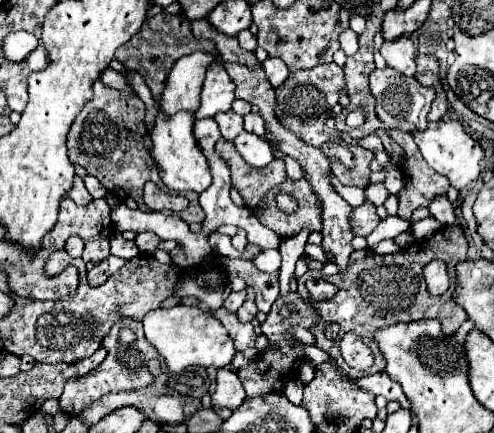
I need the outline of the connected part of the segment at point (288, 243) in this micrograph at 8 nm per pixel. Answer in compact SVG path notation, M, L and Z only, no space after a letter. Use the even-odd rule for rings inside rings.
M302 229L298 235L284 239L278 247L280 255L282 255L282 267L280 267L280 297L284 297L286 293L290 293L290 277L294 273L294 265L296 261L304 255L304 245L310 237L310 229Z

